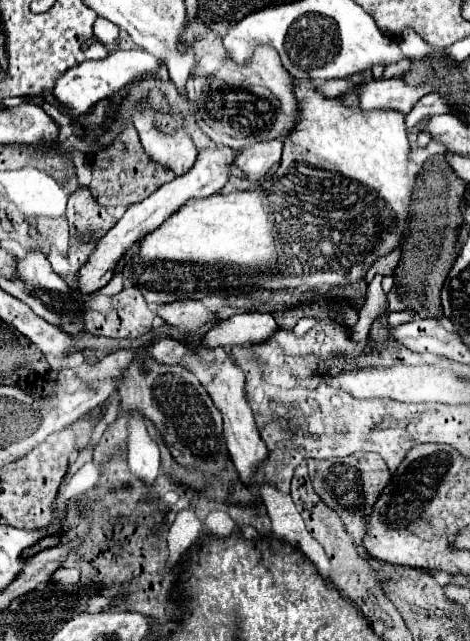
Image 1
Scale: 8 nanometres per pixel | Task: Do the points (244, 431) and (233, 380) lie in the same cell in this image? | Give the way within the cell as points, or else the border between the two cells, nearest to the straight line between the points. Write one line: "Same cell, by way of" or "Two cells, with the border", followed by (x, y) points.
Same cell, by way of (239, 406)

